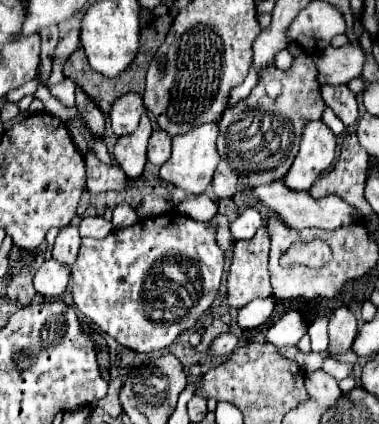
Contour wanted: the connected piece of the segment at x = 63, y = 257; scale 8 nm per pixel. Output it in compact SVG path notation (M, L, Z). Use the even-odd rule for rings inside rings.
M68 225L64 229L60 229L60 235L54 243L52 249L52 259L56 259L58 263L72 267L72 263L76 261L80 249L80 235L78 235L78 227L76 225Z

